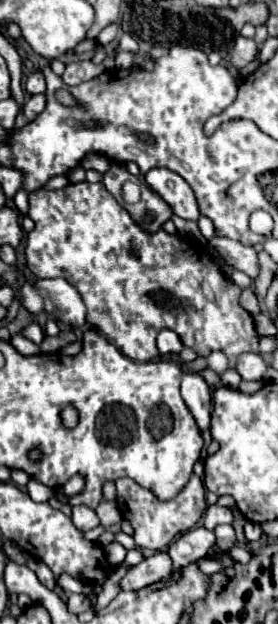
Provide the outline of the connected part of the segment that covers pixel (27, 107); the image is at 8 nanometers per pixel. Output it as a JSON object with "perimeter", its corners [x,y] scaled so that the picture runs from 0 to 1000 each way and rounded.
{"perimeter":[[[115,152],[94,165],[86,165],[86,184],[101,188],[101,194],[115,194],[165,168],[165,159],[158,152]]]}

